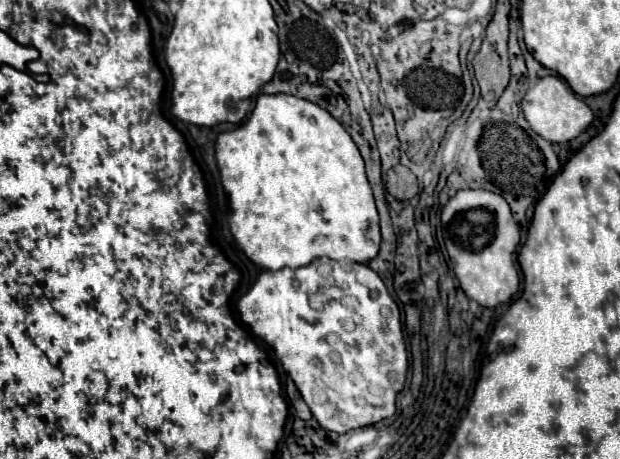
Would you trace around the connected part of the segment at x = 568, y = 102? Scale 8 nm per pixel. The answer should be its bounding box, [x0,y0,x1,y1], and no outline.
[521,75,593,143]

